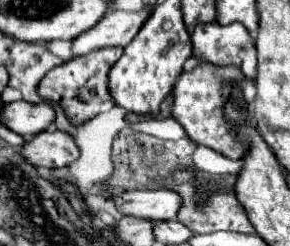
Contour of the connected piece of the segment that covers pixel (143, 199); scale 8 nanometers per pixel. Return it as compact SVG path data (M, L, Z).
M171 189L125 191L123 195L115 197L115 201L123 215L143 219L161 219L161 221L175 219L181 209L181 197Z

